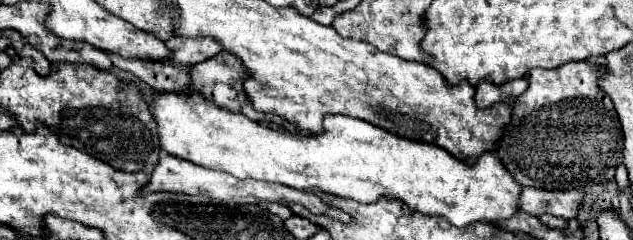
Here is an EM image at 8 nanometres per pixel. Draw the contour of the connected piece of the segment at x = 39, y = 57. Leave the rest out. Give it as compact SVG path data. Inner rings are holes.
M24 45L24 55L28 55L28 57L32 57L34 59L34 71L38 73L38 75L48 75L50 73L50 61L44 57L44 53L42 51L38 51L36 47L32 47L32 45Z

